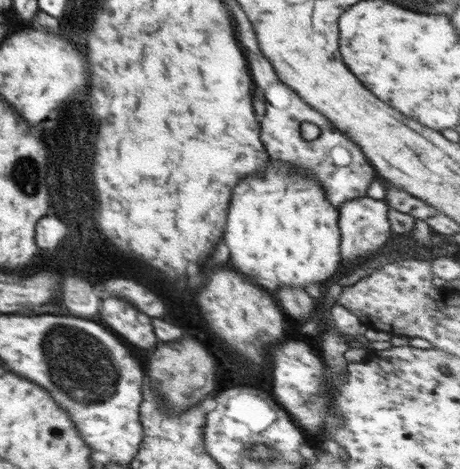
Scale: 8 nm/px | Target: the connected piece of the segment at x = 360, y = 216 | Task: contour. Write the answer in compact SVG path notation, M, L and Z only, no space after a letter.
M365 197L346 201L339 208L339 229L341 232L340 256L344 266L354 264L357 258L371 257L380 252L388 242L391 224L388 216L388 203L383 200Z

